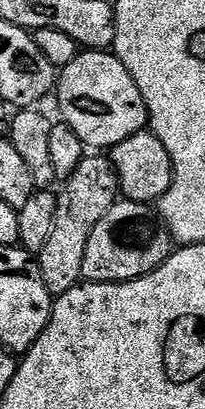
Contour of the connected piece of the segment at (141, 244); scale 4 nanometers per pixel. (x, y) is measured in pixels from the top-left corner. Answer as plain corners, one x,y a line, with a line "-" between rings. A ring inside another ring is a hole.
120,199
115,206
93,227
93,235
89,235
89,247
85,247
85,263
83,264
83,281
110,285
117,281
136,281
138,277
144,277
152,273
155,268
165,263
173,252
171,233
166,225
157,220
157,213
150,204
142,201
129,201

